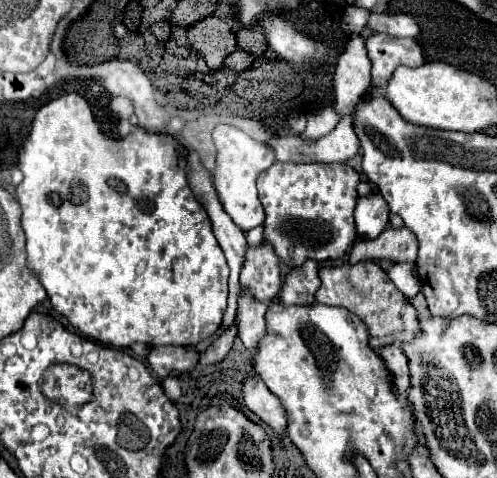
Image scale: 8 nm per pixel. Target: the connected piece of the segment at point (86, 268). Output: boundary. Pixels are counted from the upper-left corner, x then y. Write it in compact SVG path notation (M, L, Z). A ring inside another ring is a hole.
M64 94L44 104L36 112L32 130L18 152L18 168L24 172L22 184L16 188L16 200L22 206L22 228L28 240L28 266L38 272L52 306L60 314L64 314L70 320L70 324L74 324L84 336L114 348L124 348L130 346L132 342L142 342L148 346L174 344L187 347L202 342L204 338L212 336L218 330L228 300L228 264L224 252L216 242L216 236L212 234L212 224L210 218L206 216L208 212L200 206L200 202L194 198L188 186L186 168L182 168L180 164L180 154L172 138L168 138L166 134L146 132L142 126L134 126L134 130L126 138L110 138L100 130L88 102L80 94Z

